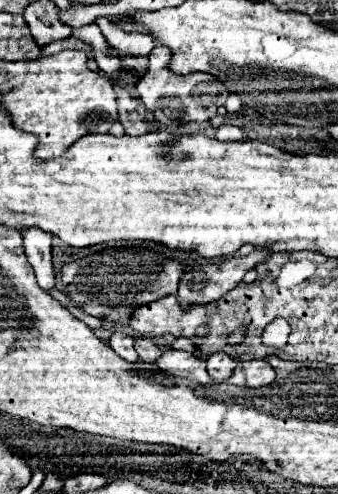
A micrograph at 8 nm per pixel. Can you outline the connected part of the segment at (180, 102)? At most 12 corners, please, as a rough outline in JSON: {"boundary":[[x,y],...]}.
{"boundary":[[155,46],[137,84],[161,124],[203,122],[217,102],[183,94],[183,76],[167,70],[171,50]]}

